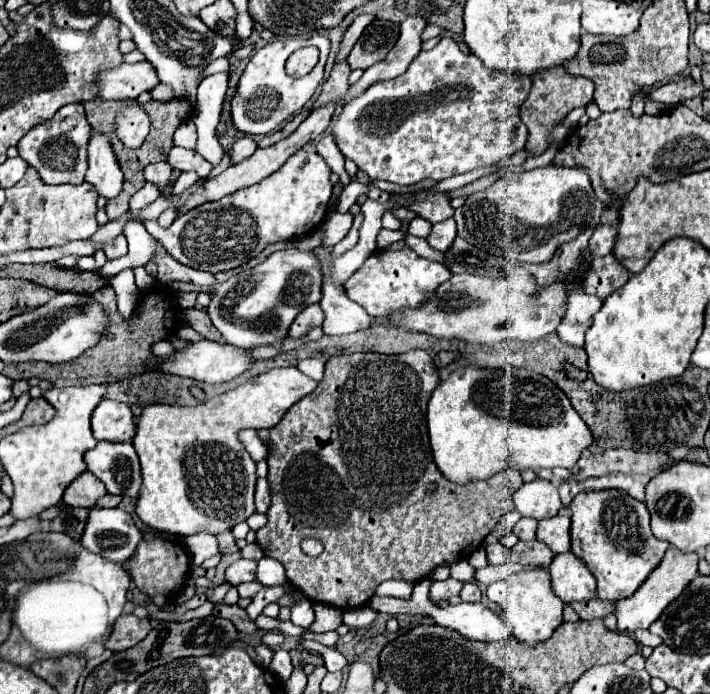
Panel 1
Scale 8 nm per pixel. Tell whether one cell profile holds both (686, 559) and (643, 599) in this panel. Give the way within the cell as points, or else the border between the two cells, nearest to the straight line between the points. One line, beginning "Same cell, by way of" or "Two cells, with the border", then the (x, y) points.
Same cell, by way of (666, 582)

